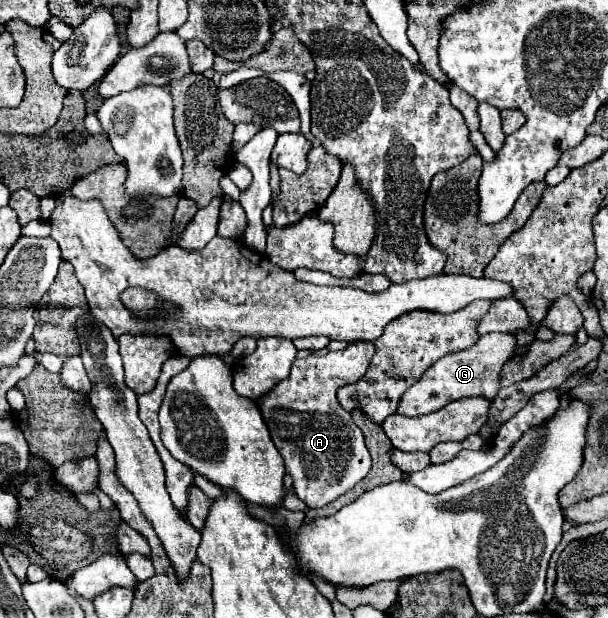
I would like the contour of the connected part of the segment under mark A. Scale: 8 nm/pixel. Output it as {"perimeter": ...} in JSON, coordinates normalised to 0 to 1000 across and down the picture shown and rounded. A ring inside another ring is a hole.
{"perimeter":[[[610,552],[574,555],[567,568],[485,581],[472,613],[456,620],[439,639],[423,646],[433,681],[439,684],[449,717],[469,743],[472,765],[482,772],[482,791],[508,824],[535,820],[574,791],[581,791],[610,759],[610,739],[600,723],[594,694],[581,684],[554,649],[554,629],[590,617],[600,607],[617,558]]]}

